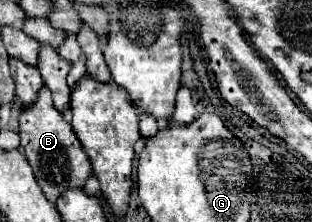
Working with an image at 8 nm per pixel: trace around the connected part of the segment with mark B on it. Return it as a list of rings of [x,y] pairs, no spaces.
[[[44,87],[40,91],[38,101],[32,107],[22,111],[20,139],[22,139],[20,147],[22,147],[28,163],[34,169],[34,177],[50,203],[54,203],[64,191],[68,191],[72,187],[84,187],[86,179],[92,175],[90,159],[84,153],[70,123],[66,123],[66,119],[54,109],[48,87]]]

